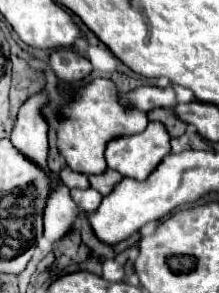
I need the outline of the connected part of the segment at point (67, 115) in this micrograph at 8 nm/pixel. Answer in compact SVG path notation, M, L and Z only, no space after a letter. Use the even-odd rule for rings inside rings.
M98 78L84 90L78 90L74 100L62 108L62 120L58 126L58 146L70 170L82 172L86 176L106 172L104 150L114 138L138 134L148 126L148 118L140 110L126 110L118 104L118 90L110 80Z

